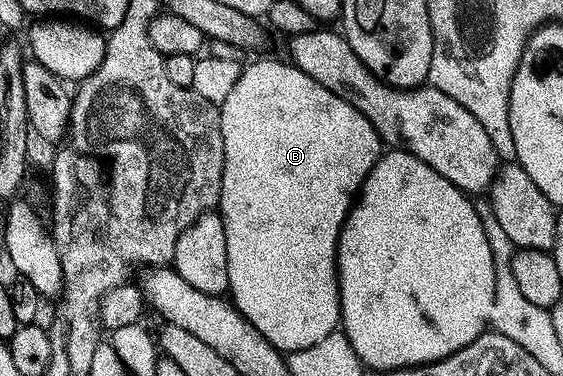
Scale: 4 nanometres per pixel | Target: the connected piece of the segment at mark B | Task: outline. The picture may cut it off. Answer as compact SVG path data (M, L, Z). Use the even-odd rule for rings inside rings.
M259 59L256 63L249 63L243 67L237 85L233 85L229 97L225 97L225 101L219 107L221 137L225 141L225 165L217 211L222 215L225 225L225 245L229 261L229 299L257 329L257 333L264 335L278 351L290 353L309 349L309 345L317 345L317 341L325 341L325 337L329 337L340 326L339 269L337 266L339 234L343 228L343 222L351 213L352 204L360 192L360 187L363 186L367 175L380 159L381 140L377 129L356 107L349 106L344 99L336 99L332 91L308 79L301 68L287 61L282 63L279 59Z

